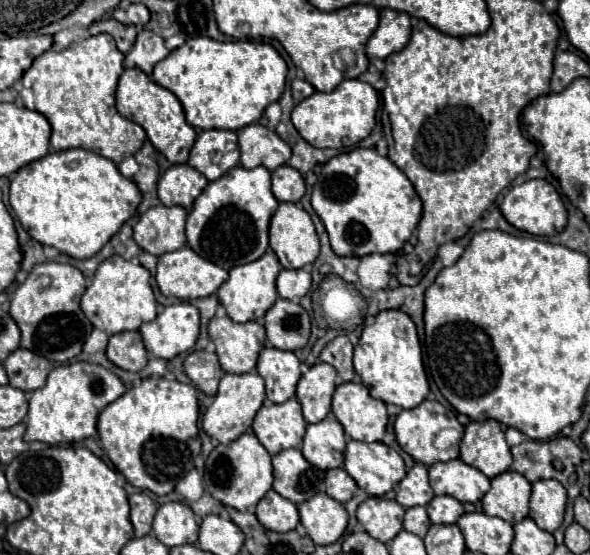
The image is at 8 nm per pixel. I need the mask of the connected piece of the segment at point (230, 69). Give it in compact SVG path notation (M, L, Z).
M192 37L182 47L162 59L152 79L170 89L182 103L186 121L202 131L230 129L238 131L256 123L264 109L284 93L288 67L280 53L258 41L214 41L210 37Z

